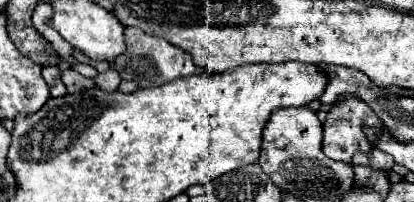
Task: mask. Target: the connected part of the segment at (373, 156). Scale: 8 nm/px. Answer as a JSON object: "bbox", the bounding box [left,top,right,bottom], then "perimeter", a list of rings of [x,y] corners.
{"bbox":[351,148,395,172],"perimeter":[[[373,148],[369,154],[357,152],[357,154],[353,156],[351,164],[353,164],[353,166],[369,166],[369,168],[377,168],[377,170],[381,170],[381,172],[391,172],[395,160],[393,160],[389,154],[385,154],[385,152],[377,150],[377,148]]]}

